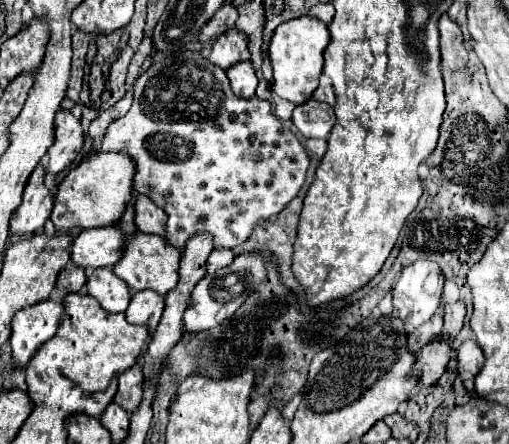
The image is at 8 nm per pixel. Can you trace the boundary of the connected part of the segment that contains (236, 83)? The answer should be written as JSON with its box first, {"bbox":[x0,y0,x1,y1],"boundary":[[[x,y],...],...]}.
{"bbox":[226,61,258,97],"boundary":[[[250,61],[236,63],[234,67],[230,67],[230,71],[226,71],[226,75],[230,79],[230,87],[232,87],[234,95],[238,95],[238,97],[254,97],[258,79],[254,75],[254,69],[252,69]]]}

